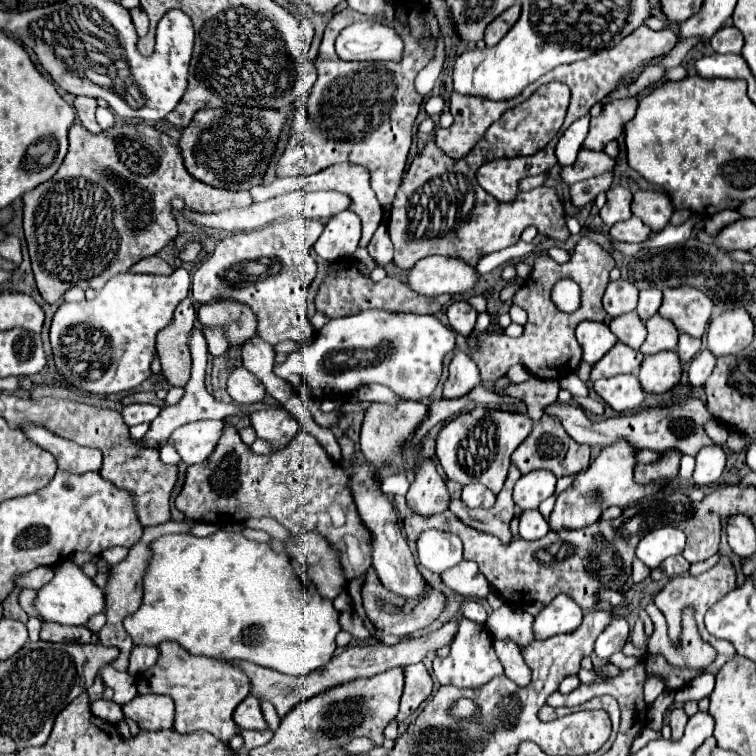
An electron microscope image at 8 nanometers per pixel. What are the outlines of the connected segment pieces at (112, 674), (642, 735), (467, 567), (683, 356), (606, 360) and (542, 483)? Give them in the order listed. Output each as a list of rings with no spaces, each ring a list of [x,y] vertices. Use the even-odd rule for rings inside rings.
[[[106,664],[106,666],[100,670],[100,676],[102,676],[104,684],[114,690],[114,698],[112,698],[112,700],[114,700],[118,706],[128,704],[128,702],[136,696],[134,678],[132,678],[128,672],[120,672],[120,670],[116,670],[114,666]]]
[[[645,727],[634,739],[634,742],[630,748],[630,752],[637,752],[640,748],[644,747],[649,741],[659,739],[661,737],[661,732],[657,732],[648,727]]]
[[[462,560],[460,564],[444,572],[440,578],[448,588],[458,592],[460,596],[486,598],[492,592],[492,588],[488,588],[488,580],[484,580],[484,576],[480,574],[474,562]]]
[[[680,334],[676,352],[678,352],[680,360],[682,360],[684,364],[688,364],[688,362],[694,358],[694,354],[700,352],[700,340],[696,340],[696,338],[688,336],[688,334]]]
[[[622,342],[614,344],[614,348],[594,364],[590,380],[600,380],[600,378],[612,378],[618,374],[634,374],[640,364],[642,364],[644,354],[640,350],[634,350]]]
[[[534,470],[524,474],[514,486],[514,502],[522,510],[534,510],[542,500],[550,498],[556,488],[556,476],[548,470]]]

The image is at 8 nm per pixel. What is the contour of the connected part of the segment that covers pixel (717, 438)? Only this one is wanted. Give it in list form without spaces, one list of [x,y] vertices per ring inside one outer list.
[[[708,422],[708,424],[706,424],[706,432],[708,432],[708,436],[710,436],[718,446],[724,446],[726,440],[728,440],[728,430],[726,430],[726,426],[720,424],[720,422]]]

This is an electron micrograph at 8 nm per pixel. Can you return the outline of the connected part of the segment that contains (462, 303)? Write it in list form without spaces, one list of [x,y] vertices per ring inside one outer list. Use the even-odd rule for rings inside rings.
[[[458,300],[458,302],[452,302],[446,310],[446,316],[448,316],[448,322],[452,326],[452,330],[460,336],[470,336],[474,326],[476,326],[476,318],[478,318],[478,312],[466,302],[466,300]]]

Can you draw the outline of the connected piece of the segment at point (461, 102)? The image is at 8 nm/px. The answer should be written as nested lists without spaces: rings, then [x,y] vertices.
[[[454,92],[450,96],[450,112],[454,116],[454,124],[450,128],[438,128],[436,132],[436,146],[450,158],[460,160],[466,154],[472,152],[472,148],[478,144],[478,140],[486,134],[488,126],[492,122],[496,122],[502,112],[506,112],[506,108],[512,108],[508,102],[494,102],[488,98],[480,98],[480,96],[466,96],[466,94],[458,94]]]

